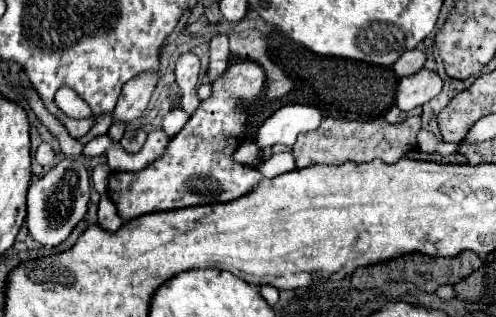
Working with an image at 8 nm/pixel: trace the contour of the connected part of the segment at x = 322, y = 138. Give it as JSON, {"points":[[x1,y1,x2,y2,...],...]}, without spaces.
{"points":[[324,118,324,122,316,130,302,132,298,136,292,154,296,158,298,168,306,168,312,164,368,162,374,158,382,158,386,164,394,164,416,148,416,134,418,134,418,118,408,118,398,124,390,124,386,120,350,122,340,118]]}

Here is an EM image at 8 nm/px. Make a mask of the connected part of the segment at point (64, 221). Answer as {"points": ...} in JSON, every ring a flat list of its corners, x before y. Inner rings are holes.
{"points":[[66,158,58,162,50,172,30,184,26,196,26,228,28,234,42,246,54,248,62,244,76,224,84,218,90,200,90,176,84,164,76,158]]}

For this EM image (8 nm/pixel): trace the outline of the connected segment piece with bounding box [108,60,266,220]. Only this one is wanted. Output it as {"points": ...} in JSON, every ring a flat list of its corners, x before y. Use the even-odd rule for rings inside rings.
{"points":[[242,60,232,64,222,78,218,78,212,84,212,98,204,100,198,110,190,116,186,126,170,140,164,156,160,156,156,162,146,166,140,172,114,172,110,176,108,184,108,196,112,202,116,202,116,210,120,218,132,220,142,214,150,212,160,212,160,210,176,210,176,208,188,208,188,206,198,206,198,204,208,204,208,202,230,202,232,198,238,198,240,194,246,194,256,186,256,182,262,180,262,174,246,164,238,164,232,160,234,150,238,144,244,140,244,128,246,128,246,112,240,108,244,102,254,102,256,98,262,96,264,90,264,70,258,62,252,60]]}

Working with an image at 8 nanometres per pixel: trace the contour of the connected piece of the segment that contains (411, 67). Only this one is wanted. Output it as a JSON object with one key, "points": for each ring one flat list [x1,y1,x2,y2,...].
{"points":[[418,48,408,50,408,52,404,52,404,54,398,58,398,62,394,64,394,72,396,72,398,78,404,78,404,76,408,76,408,74,414,74,414,72,422,70,424,60,426,60,426,54,424,54,422,50,418,50]]}

